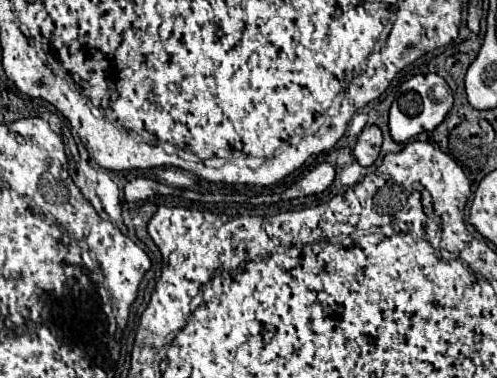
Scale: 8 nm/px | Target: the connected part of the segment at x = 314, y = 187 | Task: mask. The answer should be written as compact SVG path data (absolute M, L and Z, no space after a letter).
M322 163L314 167L306 177L302 177L294 187L298 189L298 197L304 197L324 191L332 181L334 181L334 167L330 163Z

